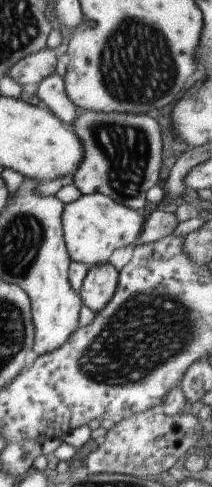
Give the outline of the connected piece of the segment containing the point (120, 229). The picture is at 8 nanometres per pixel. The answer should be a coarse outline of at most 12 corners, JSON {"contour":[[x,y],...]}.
{"contour":[[93,193],[65,206],[72,261],[109,263],[138,242],[144,218]]}

